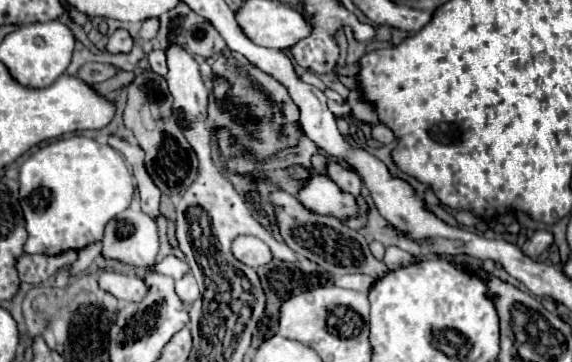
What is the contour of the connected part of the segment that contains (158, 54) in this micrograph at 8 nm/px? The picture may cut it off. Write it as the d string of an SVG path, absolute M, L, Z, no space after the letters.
M153 49L147 53L147 59L149 59L149 65L155 73L159 75L165 75L167 73L167 63L165 63L165 51L163 49Z

